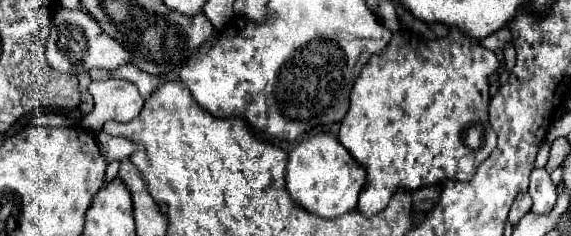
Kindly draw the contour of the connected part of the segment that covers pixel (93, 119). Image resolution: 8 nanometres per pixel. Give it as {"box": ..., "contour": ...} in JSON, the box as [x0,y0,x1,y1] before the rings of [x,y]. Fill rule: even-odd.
{"box":[82,80,142,134],"contour":[[[96,80],[88,86],[88,92],[94,98],[94,110],[82,118],[82,126],[98,134],[106,120],[130,122],[142,110],[142,96],[136,84],[128,80]]]}

